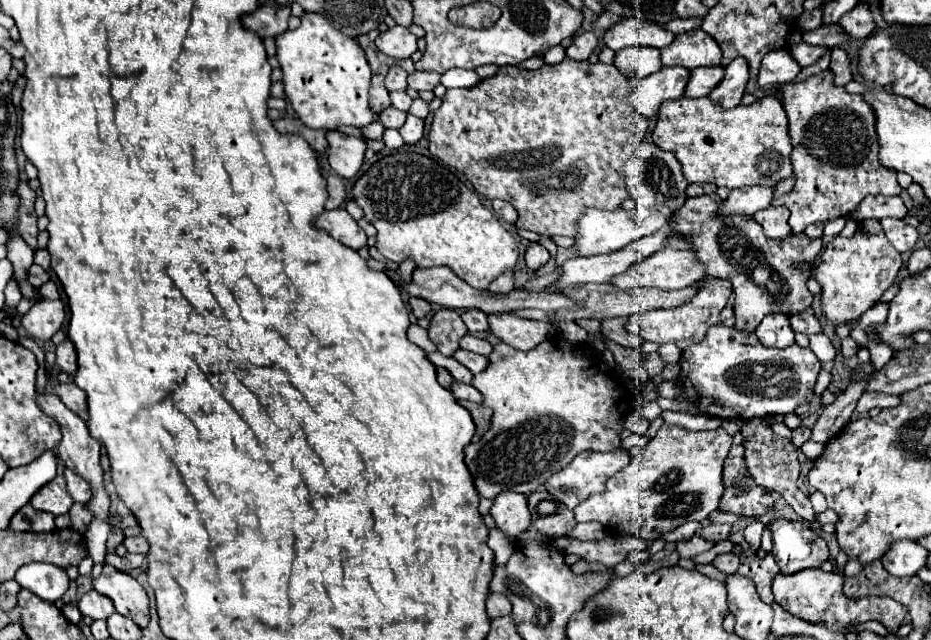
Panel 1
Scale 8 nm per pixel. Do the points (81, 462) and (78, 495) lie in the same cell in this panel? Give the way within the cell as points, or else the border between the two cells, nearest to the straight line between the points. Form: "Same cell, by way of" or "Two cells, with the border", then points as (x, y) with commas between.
Two cells, with the border (66, 469), (73, 470), (75, 474), (79, 474), (80, 477), (83, 477), (91, 485), (92, 498), (91, 501), (87, 503)

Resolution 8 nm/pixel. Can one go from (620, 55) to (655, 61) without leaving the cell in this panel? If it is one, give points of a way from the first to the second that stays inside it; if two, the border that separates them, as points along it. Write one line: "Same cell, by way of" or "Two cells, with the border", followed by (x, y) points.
Same cell, by way of (637, 63)

